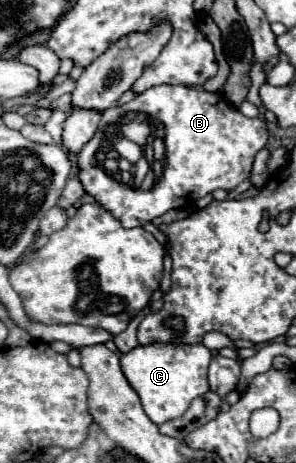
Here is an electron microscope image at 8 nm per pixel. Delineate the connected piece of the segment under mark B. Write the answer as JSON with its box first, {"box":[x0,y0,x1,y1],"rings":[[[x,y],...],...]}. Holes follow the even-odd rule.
{"box":[79,86,269,228],"rings":[[[153,86],[137,94],[131,102],[103,112],[103,122],[95,136],[79,152],[79,180],[85,192],[107,208],[125,228],[135,228],[151,222],[155,216],[173,208],[183,208],[211,194],[217,188],[233,190],[251,174],[255,154],[267,144],[269,130],[263,118],[247,118],[235,106],[223,100],[221,94],[197,90],[193,86]],[[127,112],[143,112],[157,118],[165,126],[165,168],[151,190],[131,188],[117,182],[101,164],[95,164],[95,152],[101,146],[105,130]]]}

